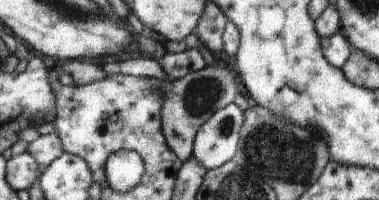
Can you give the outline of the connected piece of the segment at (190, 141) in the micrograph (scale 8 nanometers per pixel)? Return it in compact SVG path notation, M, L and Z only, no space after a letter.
M206 66L202 70L191 72L185 77L171 81L171 91L162 93L162 132L170 150L183 162L194 155L194 139L198 131L215 110L221 110L233 101L237 95L235 75L228 68Z

